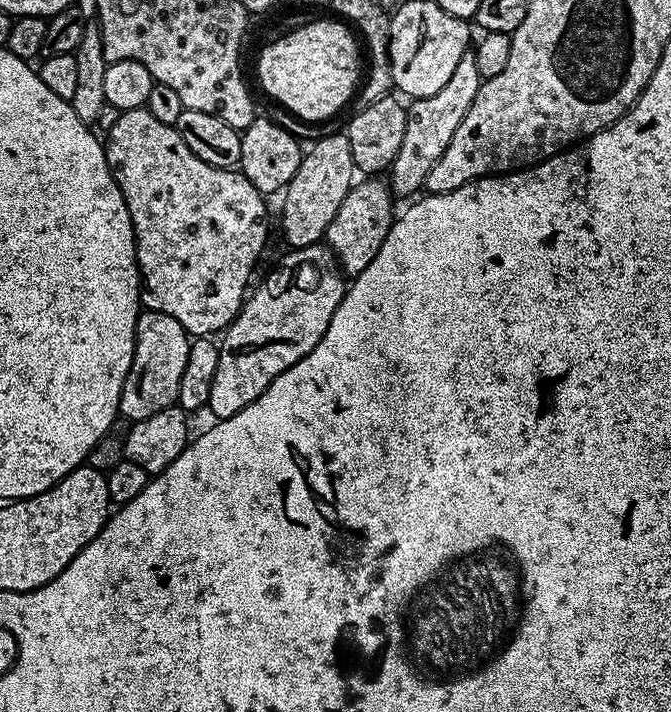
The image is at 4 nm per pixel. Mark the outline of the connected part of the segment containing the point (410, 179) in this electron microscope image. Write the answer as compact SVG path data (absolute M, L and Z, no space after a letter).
M470 50L458 62L454 74L450 74L446 86L438 90L438 94L430 94L421 100L412 100L407 105L406 134L402 134L402 150L398 150L398 158L390 169L390 187L397 197L415 197L419 188L423 189L428 183L430 170L434 170L434 162L446 154L446 146L454 138L454 130L462 126L462 118L470 110L474 98L480 92L481 78L476 65L476 53Z

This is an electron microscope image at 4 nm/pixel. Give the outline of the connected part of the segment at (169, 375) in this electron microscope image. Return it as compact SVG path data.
M141 311L136 317L134 354L120 395L119 415L123 419L135 422L150 418L150 414L158 414L158 410L166 410L176 404L178 385L182 383L182 370L186 370L189 343L187 330L174 322L170 314Z

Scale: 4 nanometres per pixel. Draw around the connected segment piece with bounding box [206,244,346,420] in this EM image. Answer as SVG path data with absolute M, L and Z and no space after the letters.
M311 244L309 248L297 248L287 254L289 262L300 264L300 269L293 276L276 272L261 288L253 287L236 319L228 325L219 341L218 370L214 370L214 382L210 385L210 398L206 405L207 411L212 411L216 420L230 418L238 414L238 410L250 406L250 402L254 402L254 398L258 398L262 390L266 390L266 386L270 386L270 382L278 378L278 374L290 370L294 362L306 358L306 354L310 354L310 350L318 346L322 334L326 334L330 318L334 318L334 310L342 302L346 291L346 277L336 263L336 256L331 248Z

